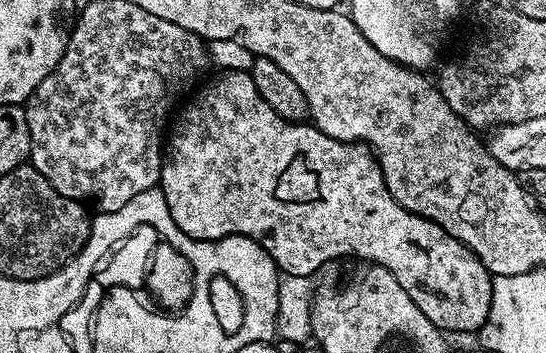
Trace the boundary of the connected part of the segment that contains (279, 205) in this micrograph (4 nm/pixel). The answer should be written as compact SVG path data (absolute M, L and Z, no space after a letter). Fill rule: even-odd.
M224 71L219 75L221 77L214 78L205 87L201 97L193 99L192 105L186 106L184 110L181 108L175 114L170 125L170 155L165 156L164 166L160 169L158 187L164 193L166 207L174 219L174 223L178 223L178 227L186 235L195 237L197 241L221 241L224 237L254 239L272 256L277 270L290 277L311 278L312 273L318 272L327 261L336 261L339 257L361 257L364 263L386 267L386 271L390 271L390 275L394 275L394 279L398 279L398 283L402 283L406 295L410 295L410 299L414 299L414 303L418 303L418 311L422 311L422 315L426 315L426 319L430 319L430 323L434 323L439 329L443 329L449 334L475 334L483 327L492 302L493 274L488 272L486 266L476 258L475 253L471 253L458 239L454 239L454 235L450 235L438 223L406 211L406 207L402 207L393 199L384 182L380 162L376 160L375 153L367 145L339 141L326 135L311 123L293 123L282 119L274 111L274 107L270 107L270 103L266 103L266 99L262 99L262 95L258 95L258 87L254 87L251 72Z

